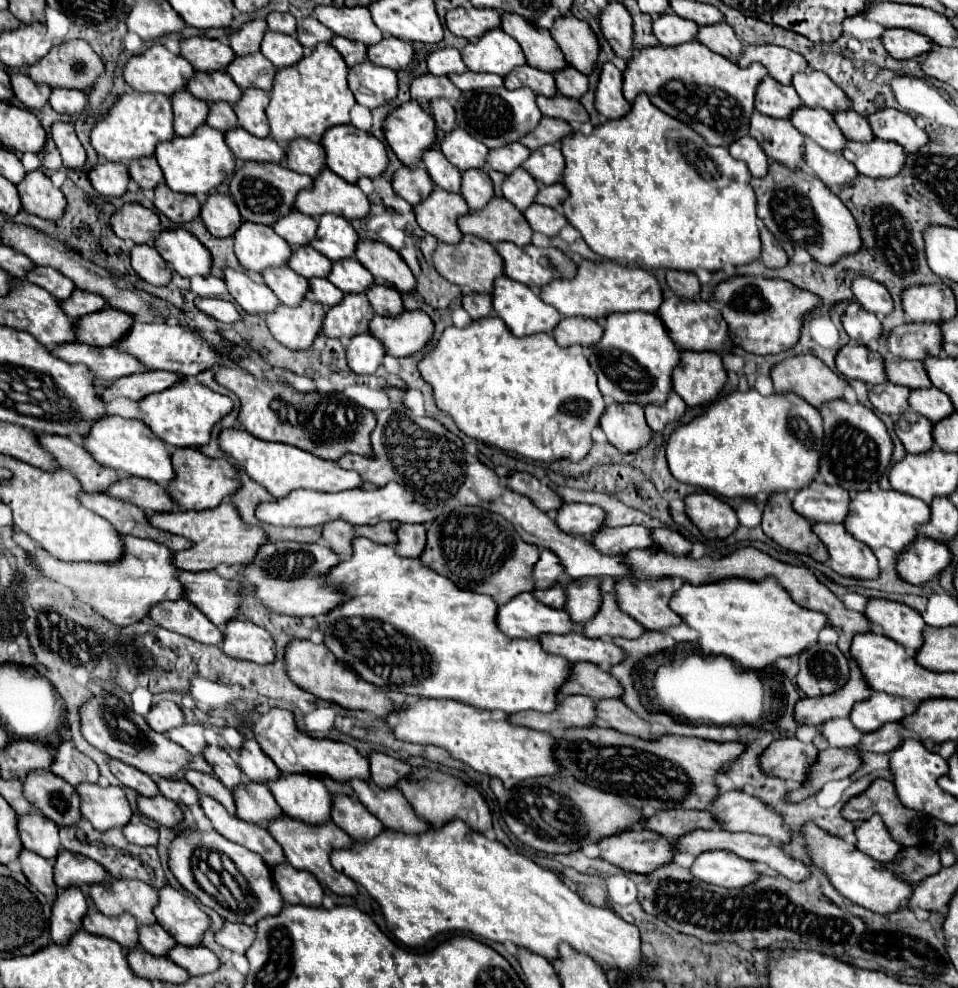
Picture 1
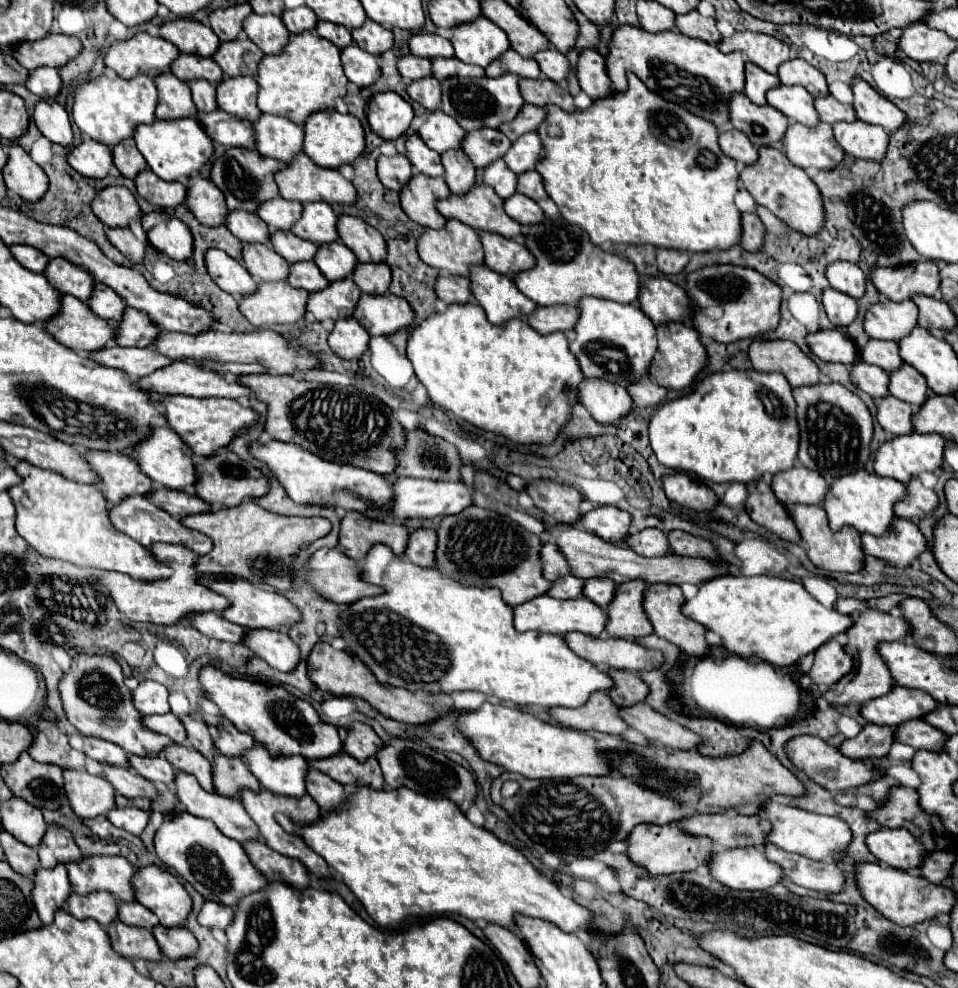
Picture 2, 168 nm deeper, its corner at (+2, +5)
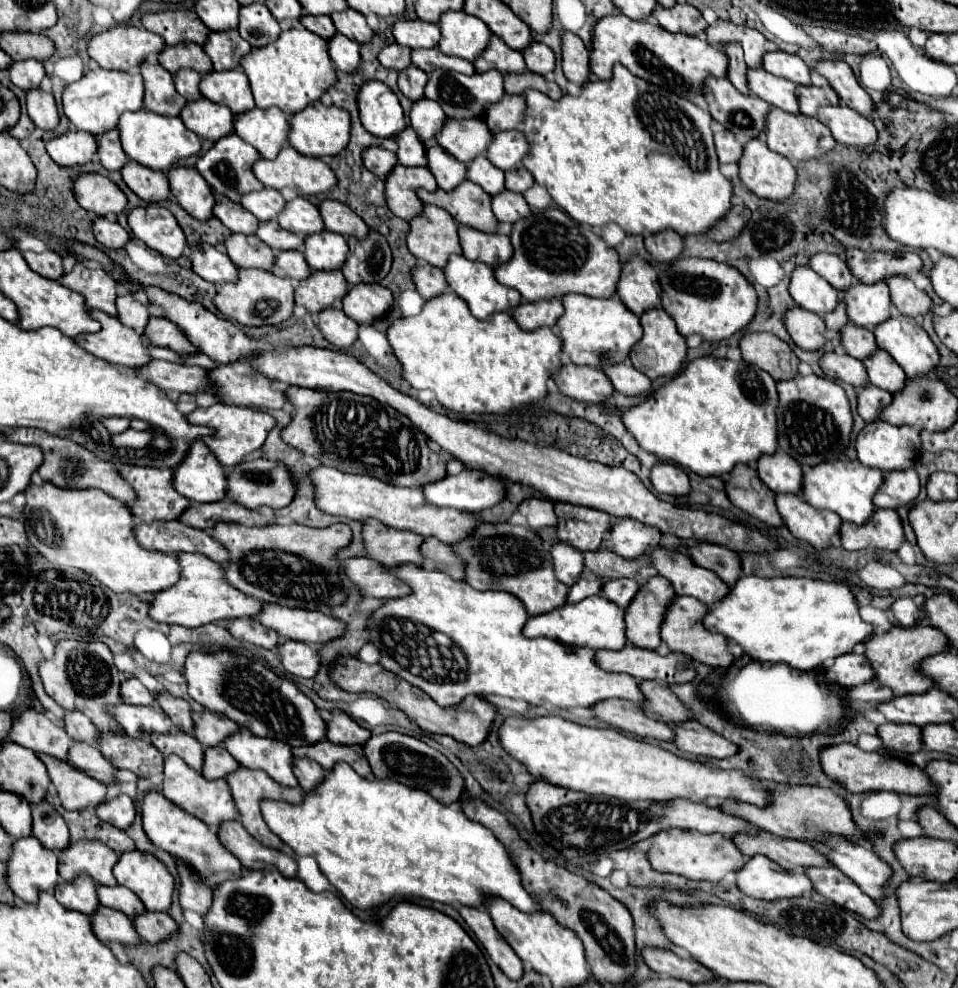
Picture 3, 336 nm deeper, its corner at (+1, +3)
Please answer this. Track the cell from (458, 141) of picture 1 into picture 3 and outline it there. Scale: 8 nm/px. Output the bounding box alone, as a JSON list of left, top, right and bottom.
[409,97,445,143]

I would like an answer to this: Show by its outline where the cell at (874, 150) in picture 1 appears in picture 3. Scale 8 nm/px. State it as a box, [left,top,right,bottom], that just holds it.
[817,105,877,147]

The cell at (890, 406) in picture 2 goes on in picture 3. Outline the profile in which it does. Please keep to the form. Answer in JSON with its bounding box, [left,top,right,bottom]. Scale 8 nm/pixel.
[857,383,891,423]

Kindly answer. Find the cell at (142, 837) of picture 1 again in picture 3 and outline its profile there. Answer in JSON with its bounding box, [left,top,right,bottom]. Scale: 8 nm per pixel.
[95,795,135,829]

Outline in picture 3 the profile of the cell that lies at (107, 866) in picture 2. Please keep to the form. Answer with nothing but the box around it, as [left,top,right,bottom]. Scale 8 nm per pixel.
[57,839,117,885]

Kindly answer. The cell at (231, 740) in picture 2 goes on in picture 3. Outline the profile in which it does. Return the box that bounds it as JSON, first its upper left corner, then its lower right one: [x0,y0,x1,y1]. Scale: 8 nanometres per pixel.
[193,709,239,747]

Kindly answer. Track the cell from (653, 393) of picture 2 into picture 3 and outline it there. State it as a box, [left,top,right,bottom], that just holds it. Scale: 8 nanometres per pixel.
[603,363,651,395]

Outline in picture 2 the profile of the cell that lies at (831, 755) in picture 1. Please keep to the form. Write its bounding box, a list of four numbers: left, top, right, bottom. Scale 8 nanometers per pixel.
[838,725,894,761]

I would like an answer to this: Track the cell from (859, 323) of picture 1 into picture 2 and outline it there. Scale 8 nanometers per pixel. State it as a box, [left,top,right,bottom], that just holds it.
[822,289,858,329]

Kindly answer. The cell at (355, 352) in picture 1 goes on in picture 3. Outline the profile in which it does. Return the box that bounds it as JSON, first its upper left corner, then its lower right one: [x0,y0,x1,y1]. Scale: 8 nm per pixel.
[317,307,359,349]

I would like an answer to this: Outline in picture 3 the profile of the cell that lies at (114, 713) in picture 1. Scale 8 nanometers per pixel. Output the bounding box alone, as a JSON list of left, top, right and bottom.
[39,639,121,733]

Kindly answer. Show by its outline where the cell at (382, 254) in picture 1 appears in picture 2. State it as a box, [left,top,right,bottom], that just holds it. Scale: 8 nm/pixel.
[338,215,388,263]

